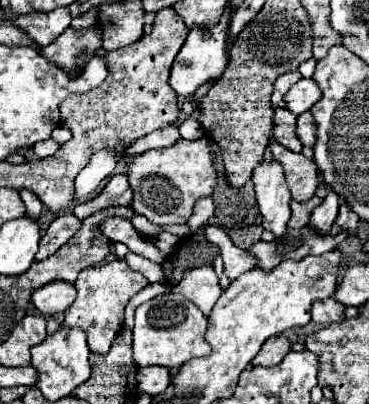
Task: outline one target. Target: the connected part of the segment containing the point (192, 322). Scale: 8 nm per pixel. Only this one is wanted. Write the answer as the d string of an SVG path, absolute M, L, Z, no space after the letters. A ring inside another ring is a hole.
M165 293L143 303L135 311L133 329L133 361L137 367L161 365L167 369L179 369L191 357L209 357L211 347L203 339L207 329L207 317L181 295Z

